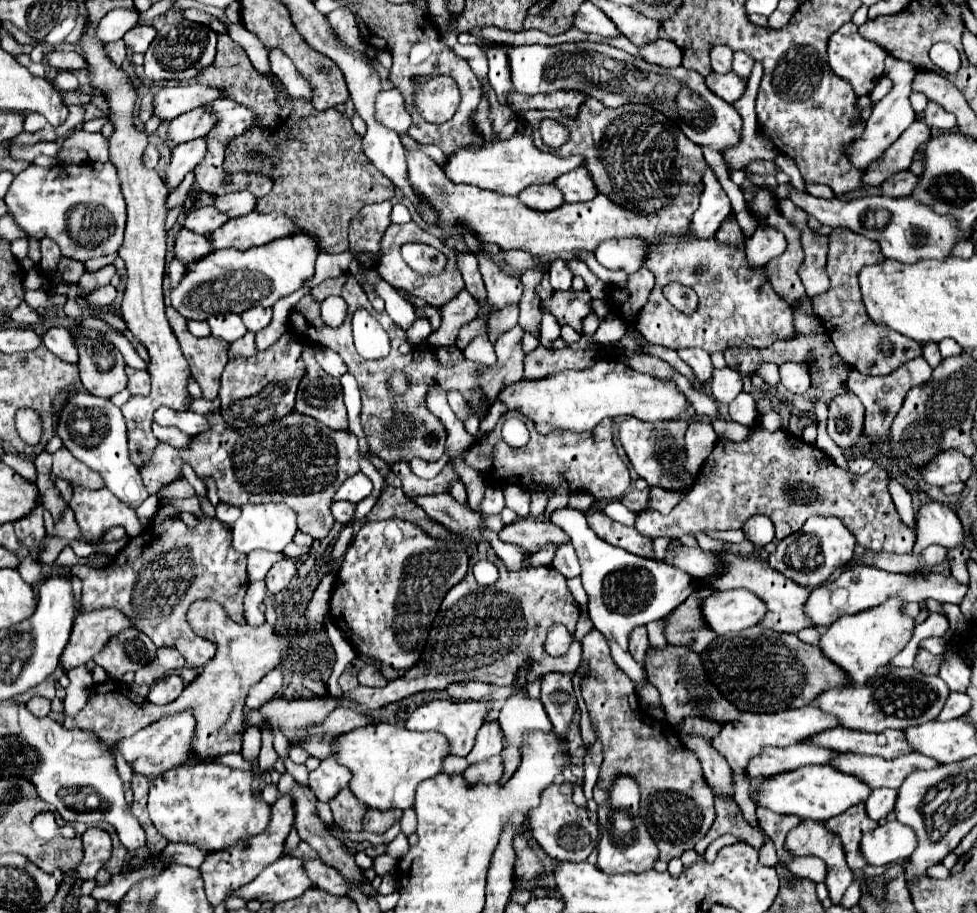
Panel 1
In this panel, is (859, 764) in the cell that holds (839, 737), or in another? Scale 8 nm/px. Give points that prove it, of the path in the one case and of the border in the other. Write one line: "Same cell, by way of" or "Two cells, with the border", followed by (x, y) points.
Two cells, with the border (842, 754), (852, 753), (863, 755), (878, 755), (879, 757), (885, 759), (894, 759), (895, 757), (900, 757), (901, 755), (906, 755), (914, 752)

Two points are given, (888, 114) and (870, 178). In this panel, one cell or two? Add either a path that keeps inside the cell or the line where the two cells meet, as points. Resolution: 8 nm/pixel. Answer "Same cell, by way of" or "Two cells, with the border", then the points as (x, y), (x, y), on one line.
Two cells, with the border (867, 170), (869, 170), (869, 167), (874, 163)

